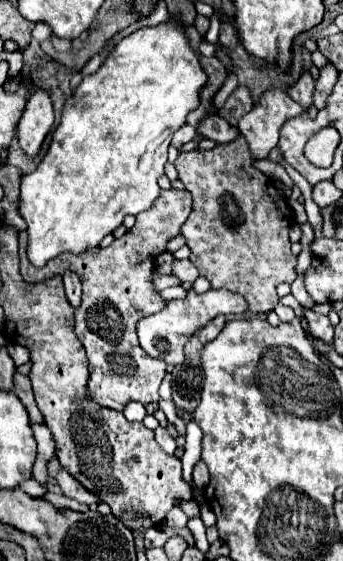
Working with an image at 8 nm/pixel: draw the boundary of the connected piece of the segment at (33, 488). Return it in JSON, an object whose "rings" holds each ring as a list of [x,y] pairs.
{"rings":[[[29,478],[25,484],[19,484],[19,488],[21,488],[23,492],[27,492],[29,496],[33,496],[33,498],[39,498],[39,496],[43,496],[43,494],[47,492],[47,488],[41,486],[39,482],[35,482],[33,478]]]}

